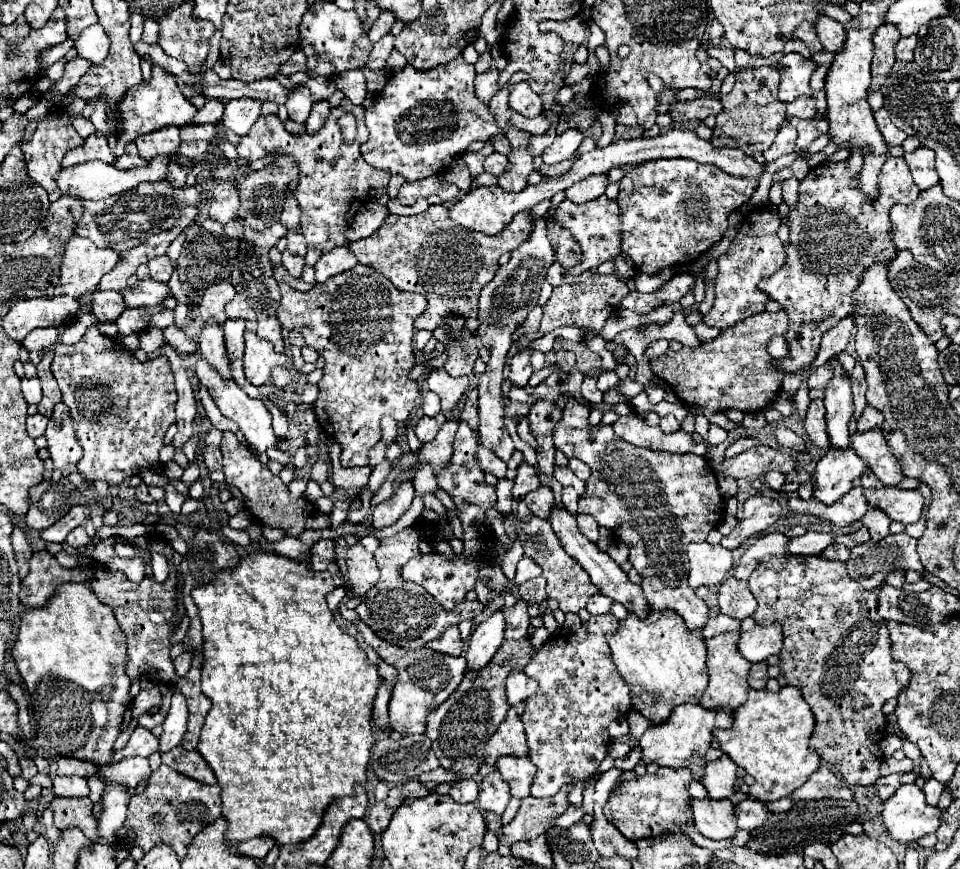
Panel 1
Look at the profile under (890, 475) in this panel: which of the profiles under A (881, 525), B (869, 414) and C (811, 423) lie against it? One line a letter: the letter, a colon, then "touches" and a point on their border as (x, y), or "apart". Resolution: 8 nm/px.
A: apart
B: touches (869, 430)
C: apart

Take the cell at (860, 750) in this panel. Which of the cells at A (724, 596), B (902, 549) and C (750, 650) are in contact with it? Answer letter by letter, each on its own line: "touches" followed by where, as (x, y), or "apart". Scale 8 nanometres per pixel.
A: touches (753, 596)
B: touches (856, 582)
C: touches (780, 629)

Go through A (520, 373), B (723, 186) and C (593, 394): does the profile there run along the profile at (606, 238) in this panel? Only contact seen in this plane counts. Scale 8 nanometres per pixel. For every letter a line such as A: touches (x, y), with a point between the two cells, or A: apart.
A: apart
B: touches (620, 225)
C: apart

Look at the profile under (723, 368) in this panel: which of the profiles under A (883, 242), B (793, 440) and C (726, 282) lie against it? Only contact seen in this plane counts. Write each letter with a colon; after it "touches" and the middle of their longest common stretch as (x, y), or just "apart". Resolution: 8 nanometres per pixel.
A: touches (788, 320)
B: apart
C: touches (743, 319)

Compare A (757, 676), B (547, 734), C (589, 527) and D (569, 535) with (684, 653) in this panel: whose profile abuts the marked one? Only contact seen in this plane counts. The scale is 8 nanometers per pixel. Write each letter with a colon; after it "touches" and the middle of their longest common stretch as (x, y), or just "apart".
A: apart
B: touches (616, 666)
C: apart
D: touches (636, 615)

